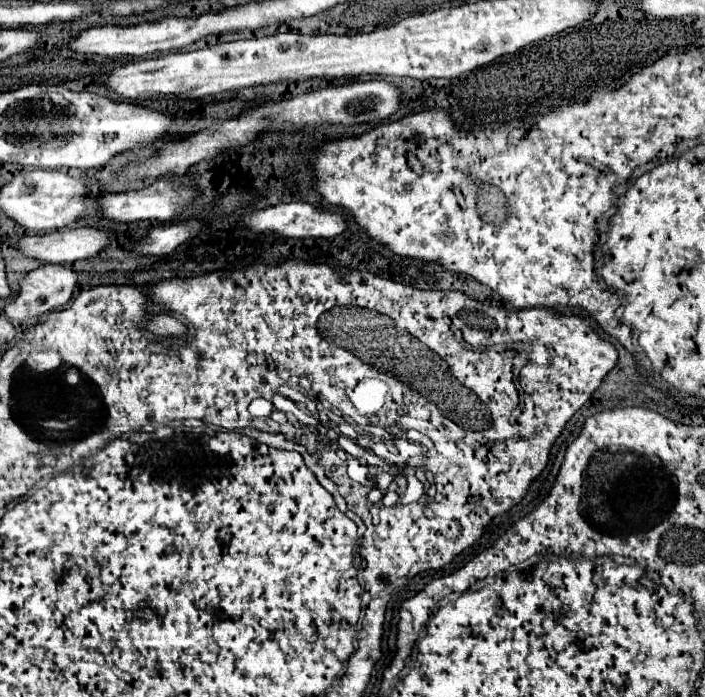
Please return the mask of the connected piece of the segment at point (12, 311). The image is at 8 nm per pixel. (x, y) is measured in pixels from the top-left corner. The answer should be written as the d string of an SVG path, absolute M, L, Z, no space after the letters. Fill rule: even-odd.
M41 265L33 271L29 271L19 281L19 291L3 307L3 313L7 315L7 319L29 319L29 317L39 317L43 313L49 313L55 307L61 307L71 299L73 289L75 289L75 281L77 281L77 273L65 265Z

